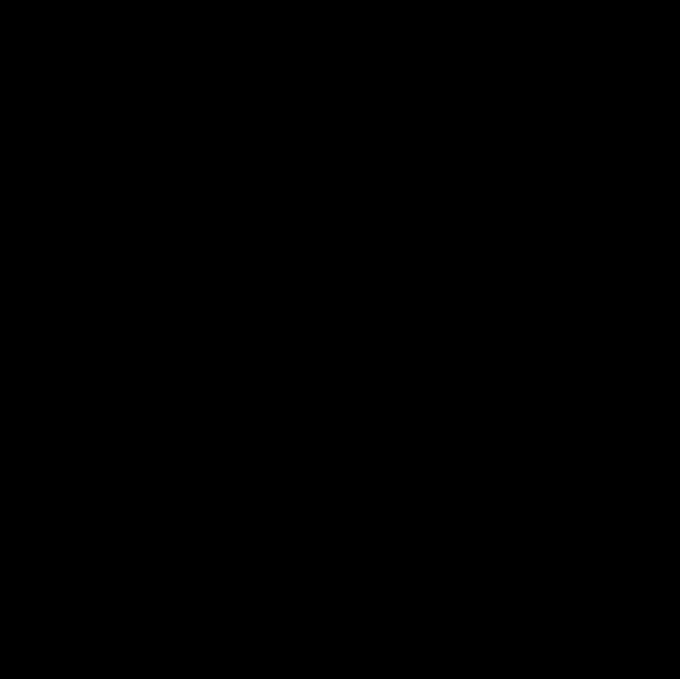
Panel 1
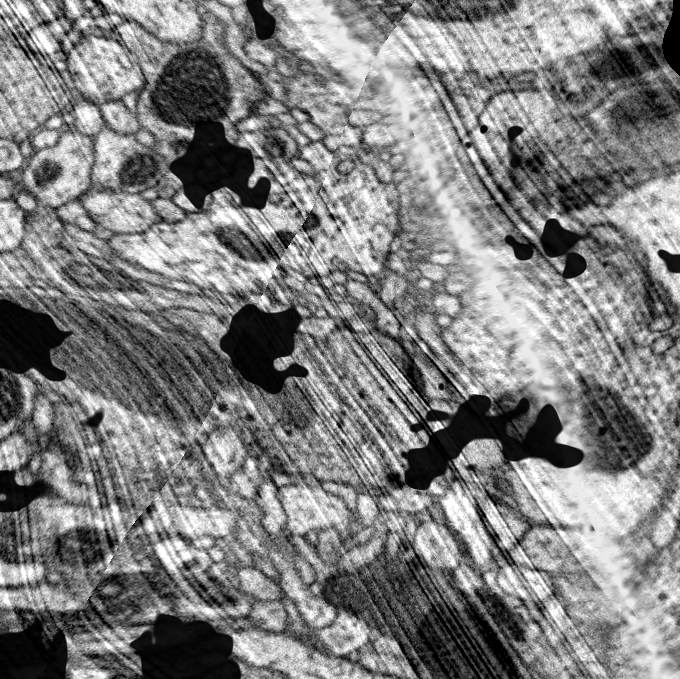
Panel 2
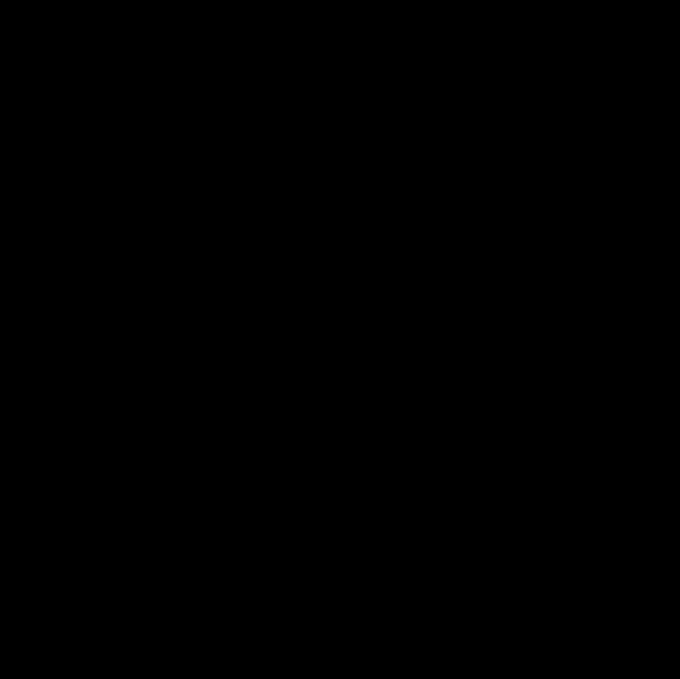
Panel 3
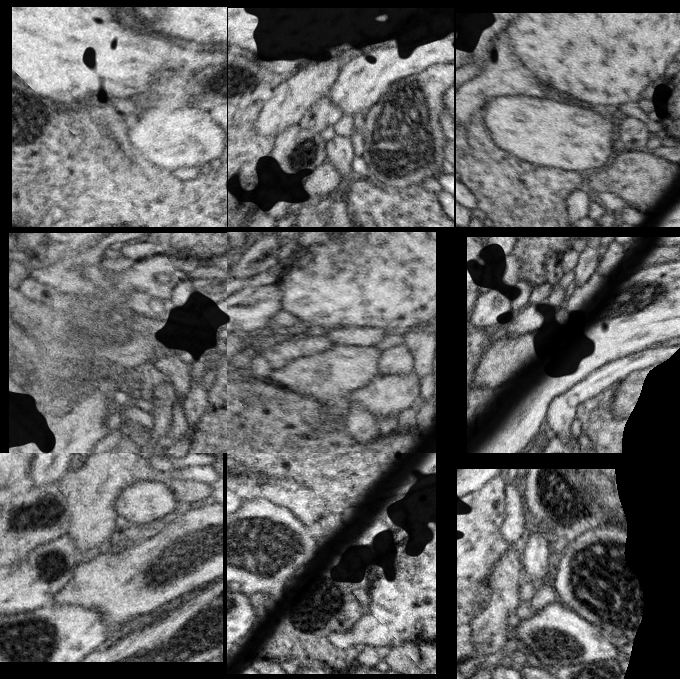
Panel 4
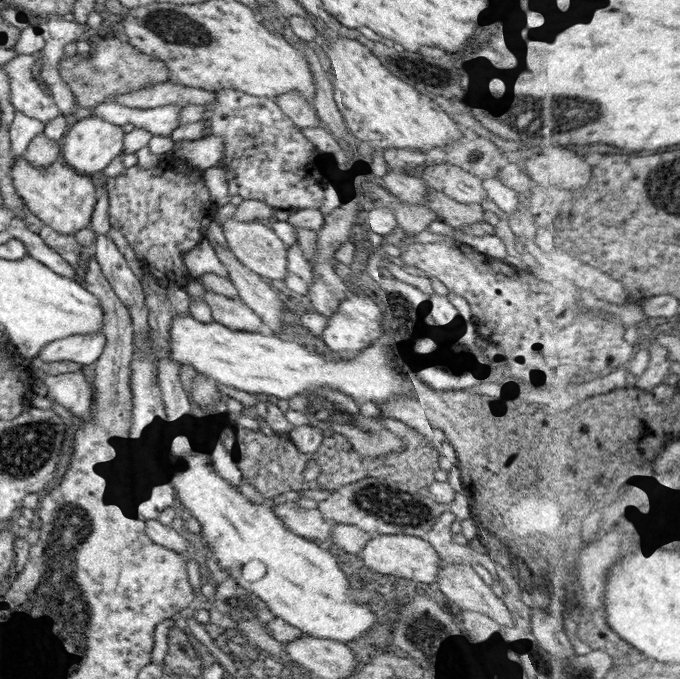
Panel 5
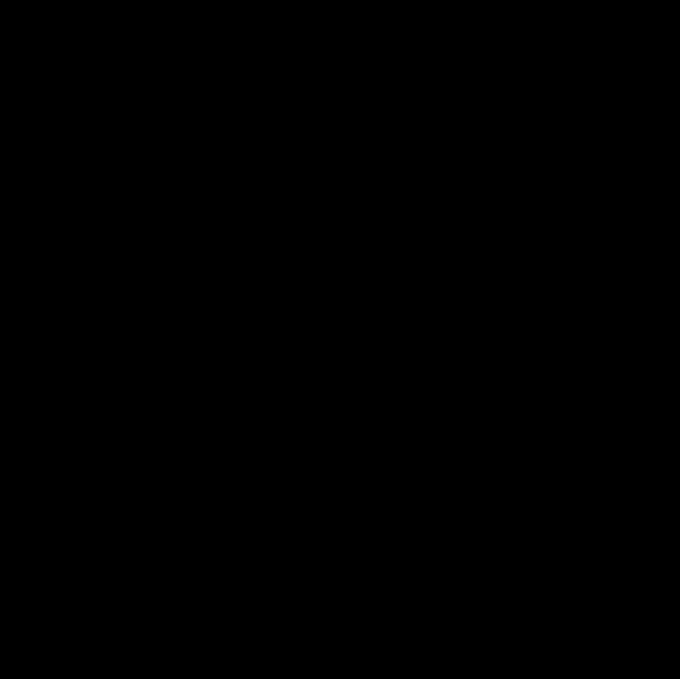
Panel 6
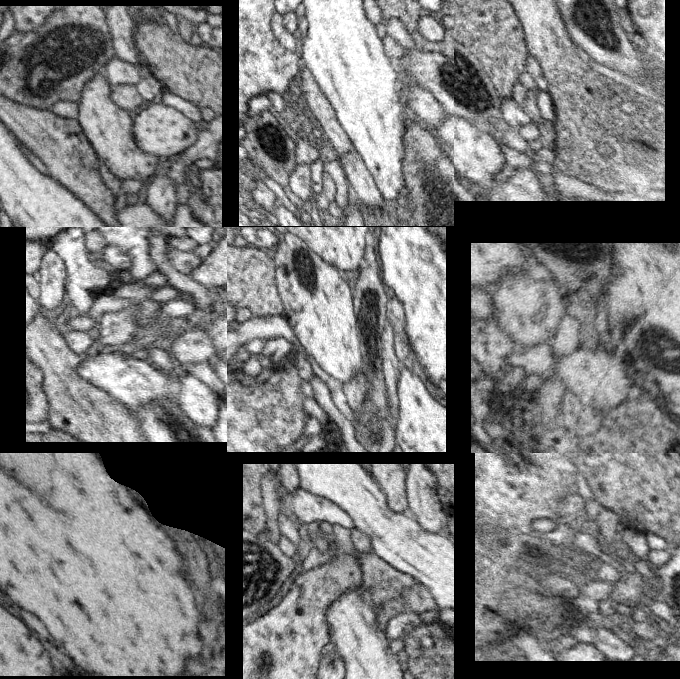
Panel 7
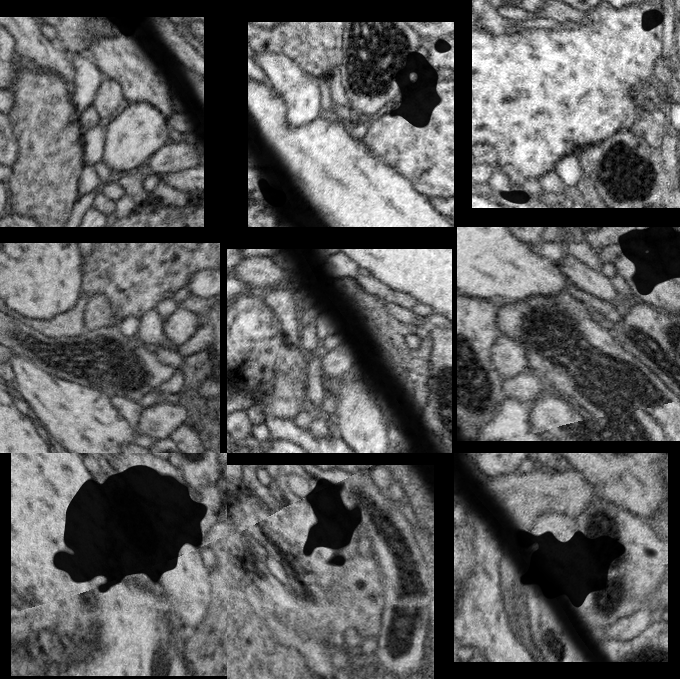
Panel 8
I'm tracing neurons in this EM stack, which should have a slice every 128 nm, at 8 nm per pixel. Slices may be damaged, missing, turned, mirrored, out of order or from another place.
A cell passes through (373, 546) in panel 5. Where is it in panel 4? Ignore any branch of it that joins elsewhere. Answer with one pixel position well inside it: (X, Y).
(144, 502)

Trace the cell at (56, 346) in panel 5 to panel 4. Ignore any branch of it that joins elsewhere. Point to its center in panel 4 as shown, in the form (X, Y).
(561, 413)

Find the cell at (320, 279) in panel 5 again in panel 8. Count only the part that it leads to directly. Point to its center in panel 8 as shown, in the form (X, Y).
(159, 422)

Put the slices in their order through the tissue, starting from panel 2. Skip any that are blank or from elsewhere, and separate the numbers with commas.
2, 4, 8, 7, 5

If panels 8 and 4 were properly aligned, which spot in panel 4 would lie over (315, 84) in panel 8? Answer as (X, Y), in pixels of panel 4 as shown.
(565, 412)

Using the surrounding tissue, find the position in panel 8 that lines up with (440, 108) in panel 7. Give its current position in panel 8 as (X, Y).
(498, 353)

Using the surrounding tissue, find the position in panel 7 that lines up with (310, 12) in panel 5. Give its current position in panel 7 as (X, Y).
(406, 337)

